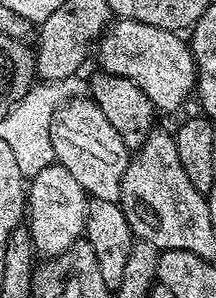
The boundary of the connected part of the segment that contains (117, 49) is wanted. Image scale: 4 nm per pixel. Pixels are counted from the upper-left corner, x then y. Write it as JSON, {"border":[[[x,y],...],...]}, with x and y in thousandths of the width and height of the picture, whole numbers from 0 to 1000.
{"border":[[[593,60],[519,70],[449,141],[454,232],[634,282],[704,339],[722,372],[810,369],[880,315],[889,326],[912,289],[903,191],[884,185],[880,151],[829,128],[843,124],[815,104],[708,94],[708,81],[653,81]]]}

